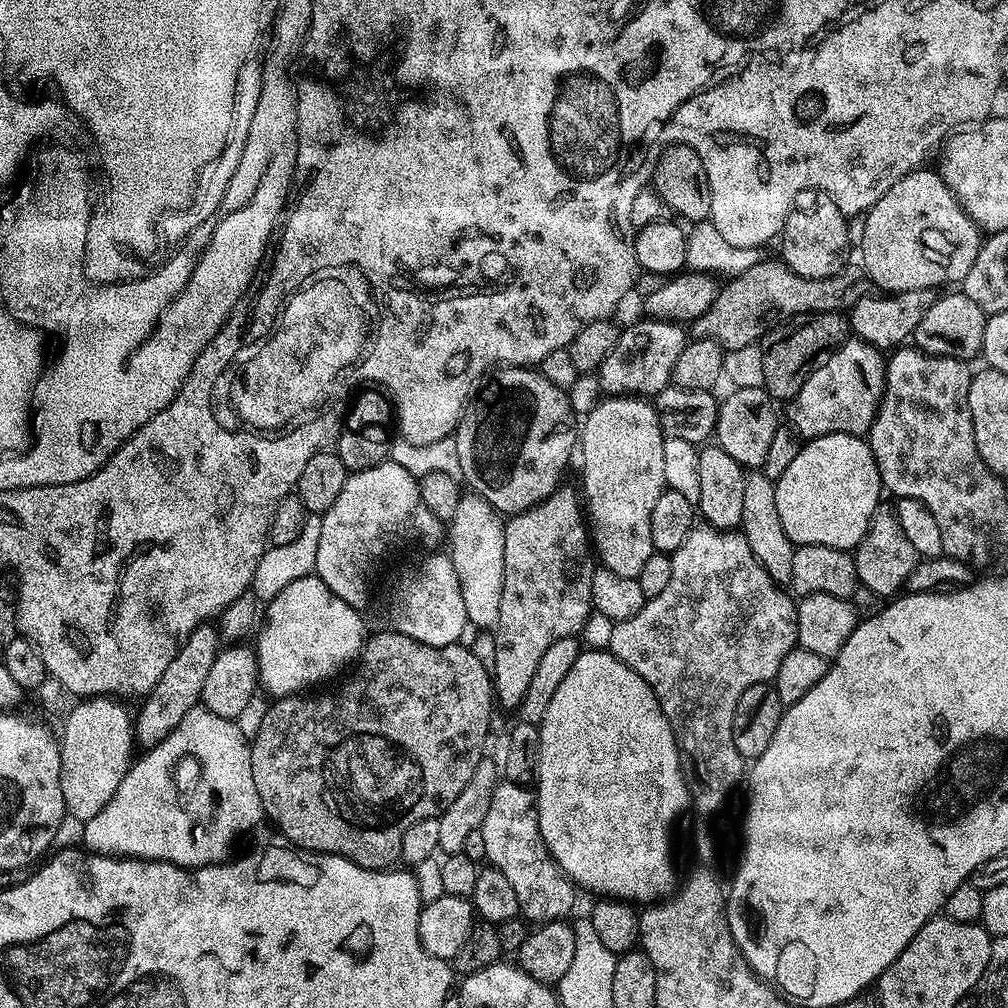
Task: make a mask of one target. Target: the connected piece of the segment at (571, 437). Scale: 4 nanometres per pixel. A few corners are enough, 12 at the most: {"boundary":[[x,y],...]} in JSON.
{"boundary":[[493,371],[456,425],[460,476],[497,512],[561,483],[567,391]]}

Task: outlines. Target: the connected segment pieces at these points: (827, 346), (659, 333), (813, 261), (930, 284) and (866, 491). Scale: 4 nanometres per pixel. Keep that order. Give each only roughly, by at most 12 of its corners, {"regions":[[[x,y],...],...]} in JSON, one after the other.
{"regions":[[[843,311],[764,333],[764,391],[791,402],[850,339]],[[640,318],[598,370],[601,393],[652,398],[669,387],[681,325]],[[817,195],[793,207],[778,237],[794,274],[826,278],[846,267],[850,224]],[[921,166],[864,212],[885,293],[969,279],[981,229]],[[864,436],[809,439],[775,481],[793,545],[855,550],[882,485]]]}

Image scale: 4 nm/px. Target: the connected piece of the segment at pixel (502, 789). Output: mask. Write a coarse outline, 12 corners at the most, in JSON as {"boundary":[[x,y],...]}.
{"boundary":[[497,783],[484,860],[519,915],[564,920],[578,892],[544,845],[536,797]]}

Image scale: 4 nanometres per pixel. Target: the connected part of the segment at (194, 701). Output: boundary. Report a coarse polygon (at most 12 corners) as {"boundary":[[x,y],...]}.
{"boundary":[[199,624],[134,716],[134,740],[161,744],[200,704],[220,633]]}

